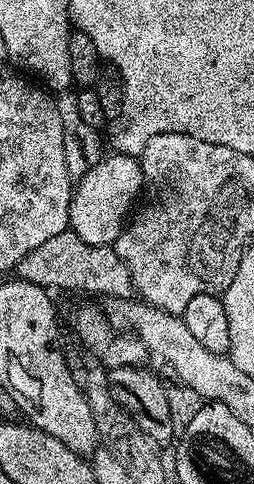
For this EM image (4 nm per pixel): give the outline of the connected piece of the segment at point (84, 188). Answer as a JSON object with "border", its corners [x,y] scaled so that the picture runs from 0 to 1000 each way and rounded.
{"border":[[[484,320],[437,322],[398,322],[394,335],[295,376],[283,395],[268,463],[280,479],[339,502],[453,508],[465,486],[488,475],[539,421],[535,405],[547,409],[567,395],[567,364],[547,331]]]}

